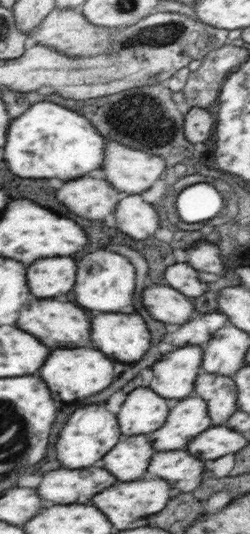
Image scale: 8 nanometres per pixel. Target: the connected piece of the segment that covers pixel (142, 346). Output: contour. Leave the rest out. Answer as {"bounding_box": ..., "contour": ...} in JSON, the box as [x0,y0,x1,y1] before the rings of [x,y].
{"bounding_box":[92,313,150,363],"contour":[[[98,313],[92,317],[92,347],[104,351],[108,359],[134,363],[148,351],[150,335],[138,315]]]}

